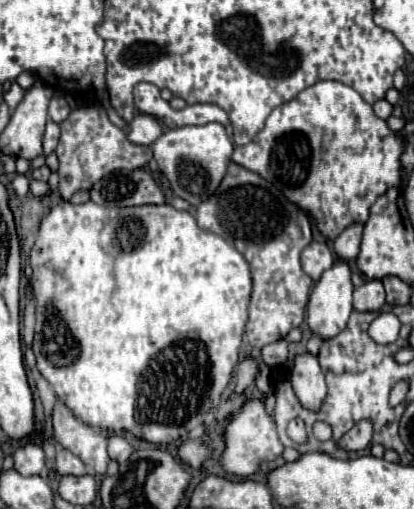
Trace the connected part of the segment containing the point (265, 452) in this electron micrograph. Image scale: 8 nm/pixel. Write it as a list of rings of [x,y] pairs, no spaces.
[[[263,398],[247,400],[237,412],[227,418],[225,426],[225,450],[221,454],[221,466],[227,474],[249,478],[259,472],[261,462],[271,462],[283,454],[285,446],[281,444],[277,430],[275,430],[275,416],[267,412]]]

